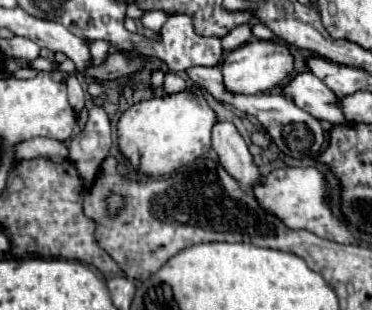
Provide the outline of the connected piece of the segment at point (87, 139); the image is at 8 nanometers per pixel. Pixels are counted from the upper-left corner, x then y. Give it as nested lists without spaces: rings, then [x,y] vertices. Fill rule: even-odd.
[[[86,101],[85,108],[89,109],[89,121],[85,129],[69,141],[69,159],[75,161],[85,187],[89,189],[99,165],[109,153],[111,147],[111,127],[109,127],[109,117],[103,107],[95,107],[93,101]]]

